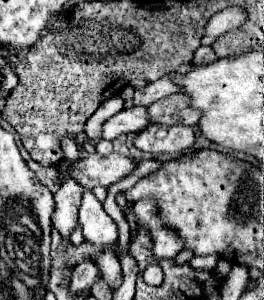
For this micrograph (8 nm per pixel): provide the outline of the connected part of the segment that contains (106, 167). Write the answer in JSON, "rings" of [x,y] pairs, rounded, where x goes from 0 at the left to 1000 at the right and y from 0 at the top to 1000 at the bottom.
{"rings":[[[424,507],[417,520],[303,513],[288,540],[242,533],[242,553],[250,573],[220,580],[220,607],[235,607],[242,593],[273,593],[318,627],[356,627],[356,620],[409,627],[417,613],[462,600],[515,560],[515,547],[492,527],[439,507]]]}

